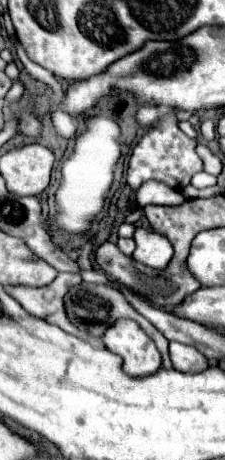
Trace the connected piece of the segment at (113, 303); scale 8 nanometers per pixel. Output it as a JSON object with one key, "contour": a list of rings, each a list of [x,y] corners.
{"contour":[[[82,282],[80,286],[72,288],[70,294],[66,294],[64,304],[66,304],[66,314],[68,314],[68,318],[70,318],[78,328],[86,330],[88,334],[92,334],[92,336],[98,338],[98,340],[102,338],[102,334],[106,332],[106,328],[112,326],[116,320],[120,320],[120,318],[132,318],[132,320],[136,320],[136,322],[142,326],[142,330],[156,342],[156,348],[158,348],[160,354],[162,354],[162,366],[164,366],[164,368],[172,368],[172,362],[170,362],[170,358],[168,358],[168,340],[162,336],[160,330],[156,330],[154,326],[150,326],[150,322],[148,322],[146,318],[142,318],[142,314],[138,314],[138,312],[124,300],[124,296],[122,296],[118,290],[114,290],[114,288],[110,288],[110,286],[100,286],[100,284],[86,284],[86,282]]]}

